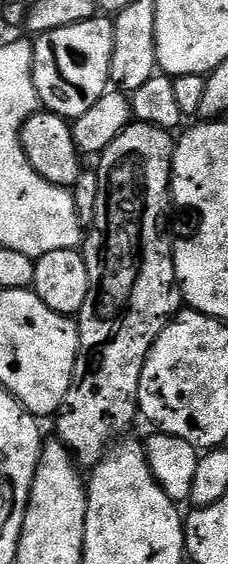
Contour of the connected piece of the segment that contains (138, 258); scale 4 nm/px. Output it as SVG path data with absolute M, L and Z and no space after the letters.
M133 121L96 160L98 201L95 205L95 221L83 239L83 254L93 292L87 301L83 301L81 314L75 319L79 337L77 364L67 397L55 416L56 438L85 469L96 467L111 444L128 432L125 430L132 425L133 418L138 418L139 377L143 373L147 353L151 353L151 345L183 303L173 260L175 243L169 240L174 146L174 136L168 130Z

